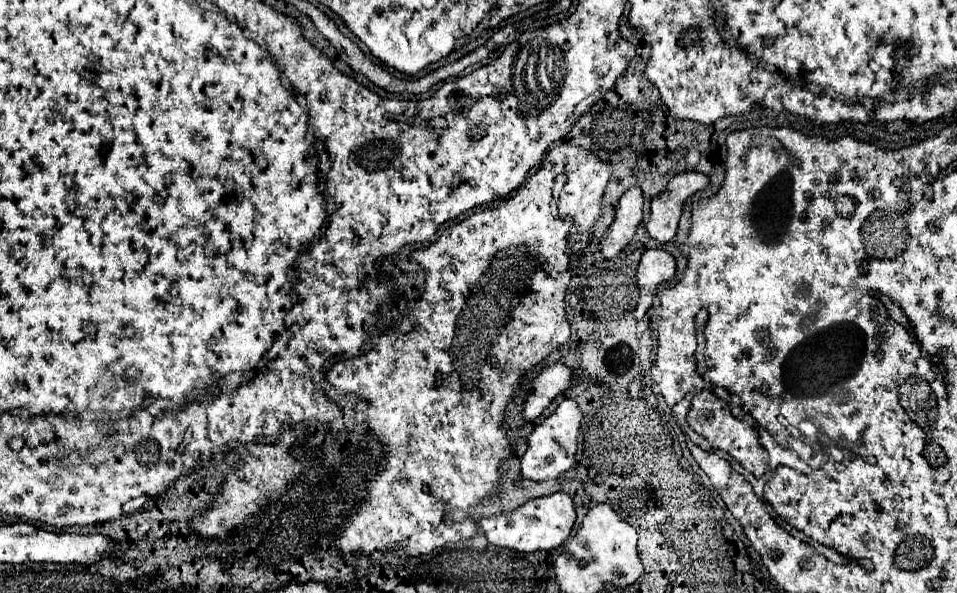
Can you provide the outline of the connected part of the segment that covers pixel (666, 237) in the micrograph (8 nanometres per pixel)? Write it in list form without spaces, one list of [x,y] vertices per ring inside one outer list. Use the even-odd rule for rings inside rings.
[[[697,171],[675,175],[669,181],[667,189],[657,197],[653,197],[651,201],[651,217],[647,221],[647,233],[659,243],[673,241],[683,211],[683,203],[697,191],[703,191],[707,185],[709,177]]]

